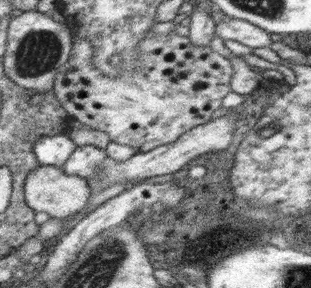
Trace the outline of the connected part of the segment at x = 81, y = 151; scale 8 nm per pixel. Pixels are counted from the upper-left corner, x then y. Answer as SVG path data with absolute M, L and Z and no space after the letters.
M92 145L77 146L65 162L63 170L68 176L88 179L99 174L99 168L103 166L105 158L107 158L105 149Z

